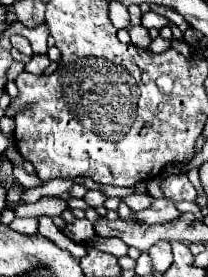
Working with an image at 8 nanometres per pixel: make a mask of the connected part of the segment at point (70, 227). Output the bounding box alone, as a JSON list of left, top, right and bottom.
[61,218,95,244]

